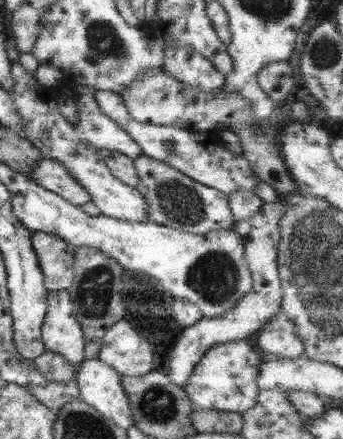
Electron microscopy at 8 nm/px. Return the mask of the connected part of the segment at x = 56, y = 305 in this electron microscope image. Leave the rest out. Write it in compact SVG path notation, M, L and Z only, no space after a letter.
M69 290L49 291L41 340L45 351L57 353L71 365L79 366L85 359L85 336L81 324L75 319L75 310Z

